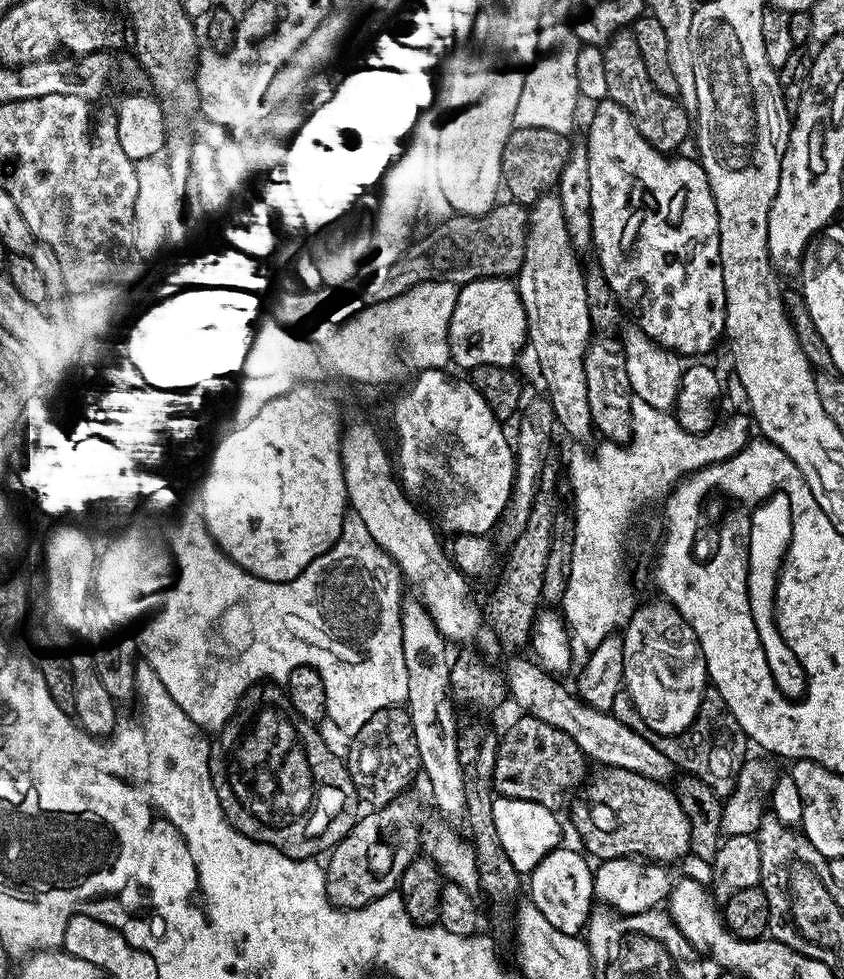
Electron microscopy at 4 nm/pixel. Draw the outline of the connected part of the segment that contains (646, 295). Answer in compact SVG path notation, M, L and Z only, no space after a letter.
M609 98L607 100L599 101L595 105L596 113L592 116L592 121L588 124L588 137L586 137L586 143L588 146L588 157L590 158L590 210L592 211L592 242L594 245L594 253L598 259L598 267L604 271L606 278L610 282L610 290L614 290L616 299L620 301L621 305L633 316L633 321L638 322L638 326L648 337L650 337L655 344L659 344L660 347L668 349L669 352L675 352L681 357L689 358L688 356L694 356L690 358L700 358L703 352L708 352L716 343L721 343L724 336L724 323L726 322L726 290L724 289L724 283L722 282L722 258L720 257L720 247L718 246L718 210L716 209L716 203L714 202L714 194L710 190L710 182L708 176L704 173L704 165L692 160L672 160L671 155L659 152L655 146L651 145L636 128L635 122L632 120L632 115L625 110L623 103L617 102L615 99Z

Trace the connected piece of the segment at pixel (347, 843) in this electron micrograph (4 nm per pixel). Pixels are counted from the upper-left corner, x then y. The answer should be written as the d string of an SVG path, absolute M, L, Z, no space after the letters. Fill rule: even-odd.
M406 790L395 797L395 799L388 801L385 805L381 805L371 809L372 812L363 813L356 821L356 824L351 828L350 834L346 838L339 841L336 847L331 851L329 855L330 862L326 864L325 876L327 878L327 897L330 898L330 902L335 905L336 908L342 909L360 909L365 908L370 901L376 901L377 898L386 895L387 893L395 891L399 887L399 882L402 874L405 872L406 868L409 866L410 862L416 859L422 848L422 827L426 814L422 806L421 800L412 791Z

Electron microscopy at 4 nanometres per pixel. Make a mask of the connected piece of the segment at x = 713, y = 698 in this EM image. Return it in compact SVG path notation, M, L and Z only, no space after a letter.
M711 686L705 687L696 720L688 731L681 732L679 736L660 736L657 732L648 732L647 737L658 750L662 750L662 754L666 754L666 758L672 760L677 769L684 768L680 770L687 775L713 785L721 798L729 796L734 790L736 775L738 770L742 770L750 749L748 737L738 726L734 714L730 714L722 694Z

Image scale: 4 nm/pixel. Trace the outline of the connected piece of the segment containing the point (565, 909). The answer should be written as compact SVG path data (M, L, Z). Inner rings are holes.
M567 846L555 848L553 852L546 854L546 858L542 858L542 862L538 862L538 866L530 874L530 902L538 906L538 910L542 910L550 926L571 936L585 931L589 915L594 908L594 868L593 865L587 864L589 861L579 851L577 852L571 852Z

